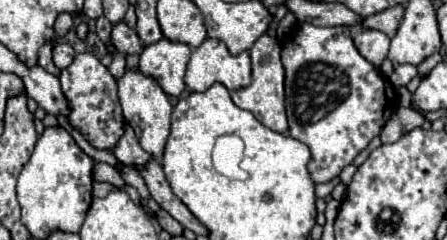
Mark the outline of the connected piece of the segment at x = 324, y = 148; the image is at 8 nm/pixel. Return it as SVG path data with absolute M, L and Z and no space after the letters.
M305 22L297 34L283 44L281 56L285 66L289 136L309 146L309 174L313 182L329 182L379 136L395 110L395 104L391 104L397 102L395 90L391 82L357 52L349 26L321 28Z

